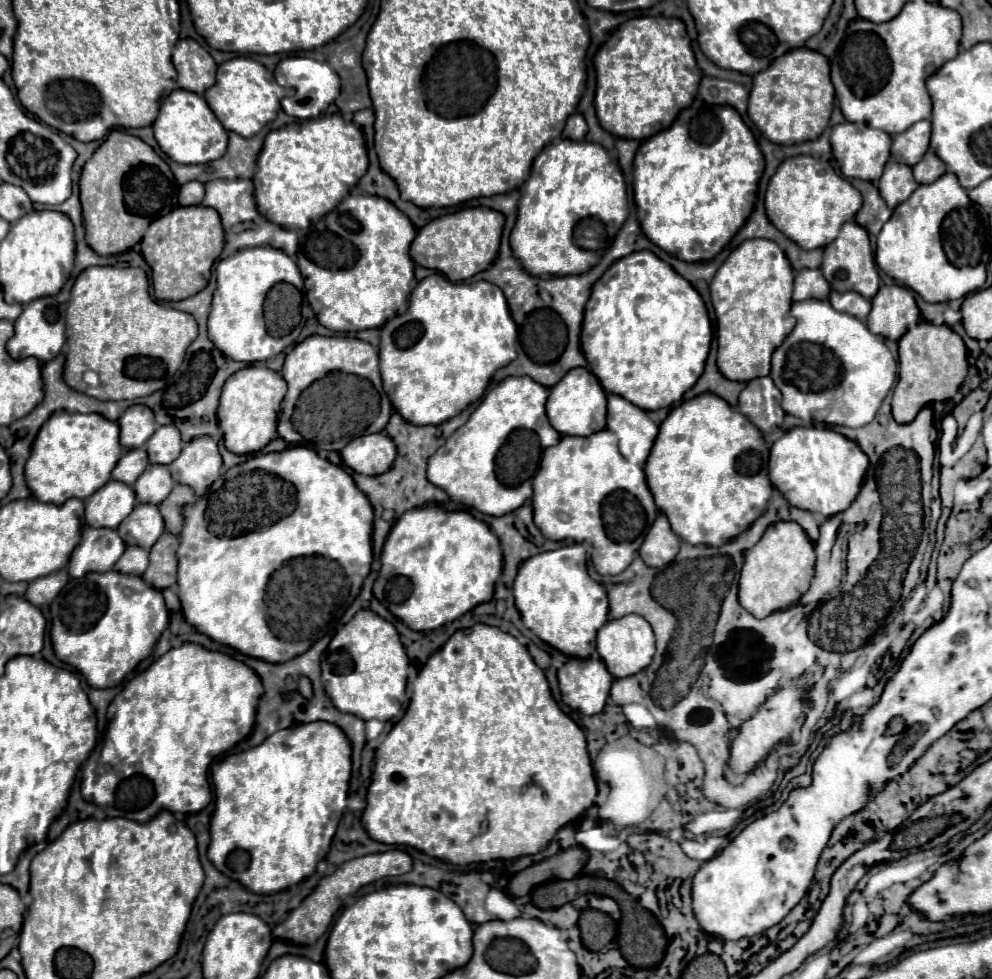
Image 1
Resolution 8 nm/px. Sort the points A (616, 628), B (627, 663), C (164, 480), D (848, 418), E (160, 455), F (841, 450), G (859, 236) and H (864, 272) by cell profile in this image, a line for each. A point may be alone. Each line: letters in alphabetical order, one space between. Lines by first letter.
A B
C
D
E
F
G H

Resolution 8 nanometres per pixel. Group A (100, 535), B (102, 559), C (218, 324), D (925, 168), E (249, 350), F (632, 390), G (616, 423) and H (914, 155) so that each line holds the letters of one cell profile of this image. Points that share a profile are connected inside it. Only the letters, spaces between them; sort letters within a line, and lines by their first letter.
A B
C E
D
F
G
H

